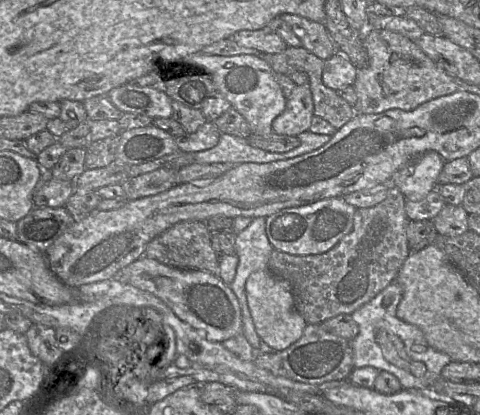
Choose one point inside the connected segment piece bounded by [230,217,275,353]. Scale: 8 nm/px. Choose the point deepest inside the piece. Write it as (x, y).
(252, 246)

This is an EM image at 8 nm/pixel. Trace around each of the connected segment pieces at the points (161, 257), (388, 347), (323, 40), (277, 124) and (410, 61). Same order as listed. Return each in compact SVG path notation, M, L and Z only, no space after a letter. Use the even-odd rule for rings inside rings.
M185 220L178 222L153 238L143 256L179 269L196 269L219 276L219 257L211 245L212 233L205 221Z
M378 329L375 341L381 349L383 357L391 364L421 378L426 373L426 365L412 360L406 353L401 339L384 329Z
M282 14L280 18L291 27L293 33L300 39L301 47L321 60L325 61L338 52L324 23L294 14Z
M309 82L296 85L287 99L286 108L273 123L273 131L280 135L298 136L309 130L314 116L314 103Z
M369 28L363 32L363 44L369 64L358 69L354 83L357 114L379 114L390 109L411 111L435 98L460 91L462 80L437 66L407 37L384 29Z

